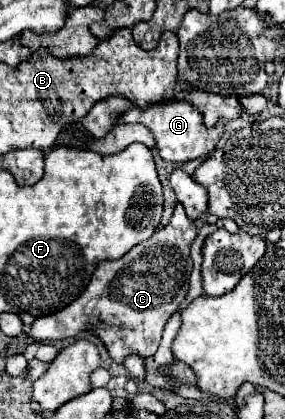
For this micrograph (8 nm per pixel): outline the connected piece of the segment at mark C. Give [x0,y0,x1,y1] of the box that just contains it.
[25,203,197,363]

